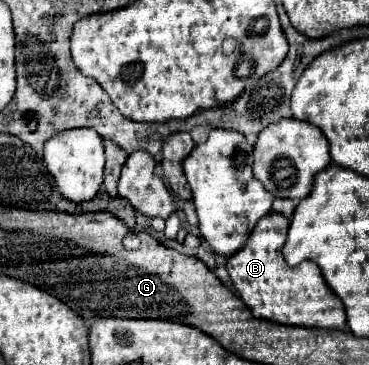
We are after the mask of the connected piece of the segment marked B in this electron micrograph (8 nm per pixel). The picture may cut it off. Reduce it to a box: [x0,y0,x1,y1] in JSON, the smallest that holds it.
[227,211,345,329]

